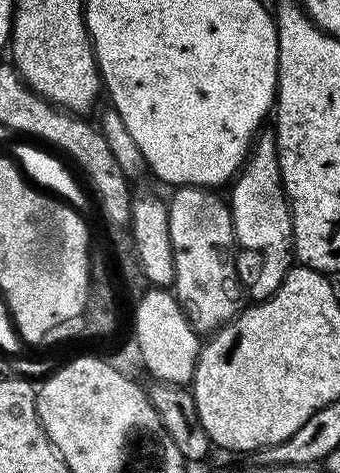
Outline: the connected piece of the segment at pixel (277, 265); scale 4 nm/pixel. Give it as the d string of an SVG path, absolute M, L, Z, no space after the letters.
M259 135L255 139L250 155L246 157L245 164L242 165L237 176L234 177L229 185L228 203L230 205L230 213L232 214L232 222L234 223L234 239L239 249L247 248L250 252L263 252L267 256L266 264L262 264L258 268L258 272L245 273L244 288L248 293L251 301L257 302L266 300L273 296L274 291L281 286L286 277L286 273L292 267L292 245L293 230L290 221L290 203L286 200L286 192L282 189L282 175L280 174L280 166L278 165L278 145L273 135Z

